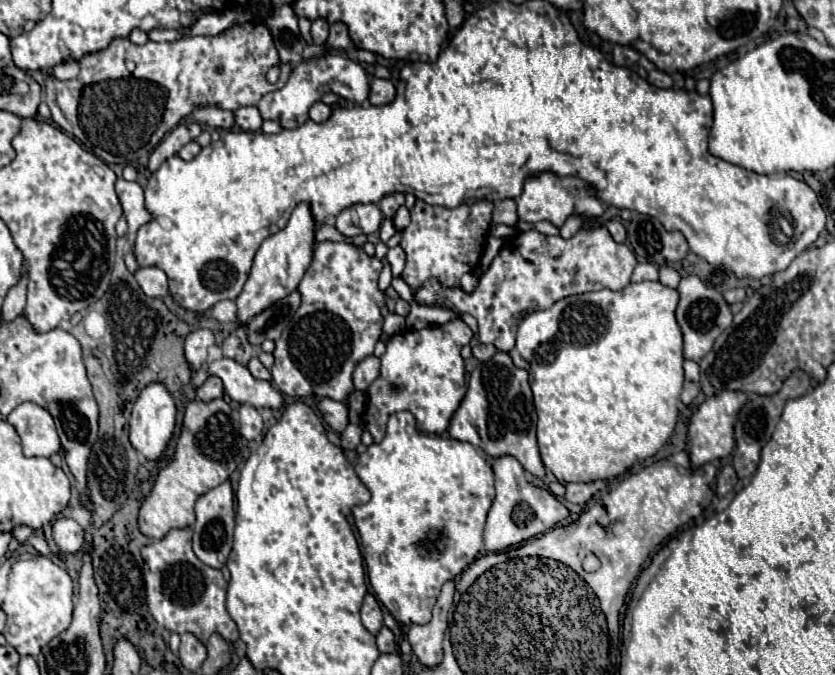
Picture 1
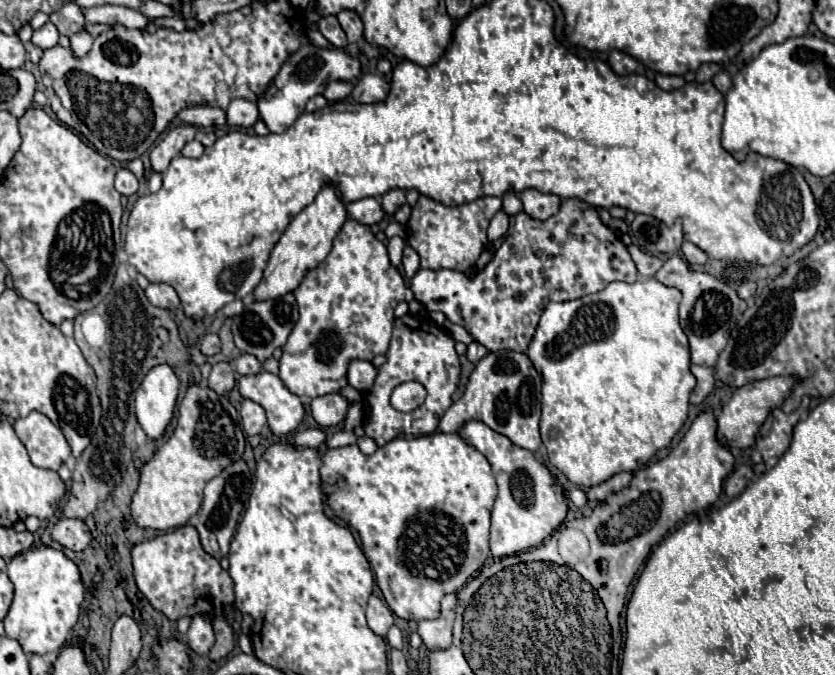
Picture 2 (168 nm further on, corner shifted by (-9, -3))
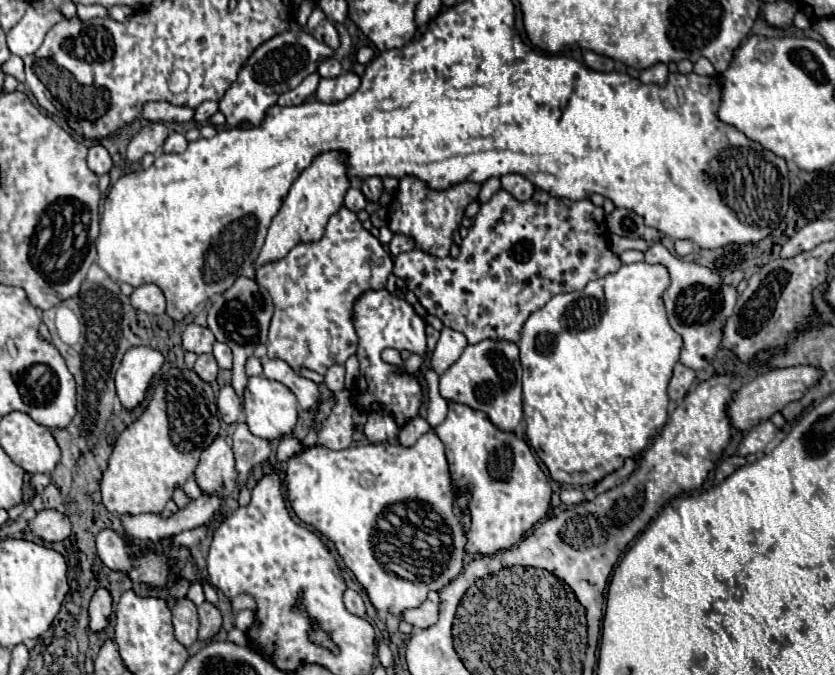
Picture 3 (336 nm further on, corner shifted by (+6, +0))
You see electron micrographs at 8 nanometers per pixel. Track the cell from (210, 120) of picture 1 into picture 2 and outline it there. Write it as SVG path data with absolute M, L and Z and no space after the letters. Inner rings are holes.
M191 106L179 112L179 120L191 126L225 126L225 112L211 106Z

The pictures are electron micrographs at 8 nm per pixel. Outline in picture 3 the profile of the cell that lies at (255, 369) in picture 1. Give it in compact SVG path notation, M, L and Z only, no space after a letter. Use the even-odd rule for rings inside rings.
M214 343L214 357L220 369L232 369L232 351L224 343Z

